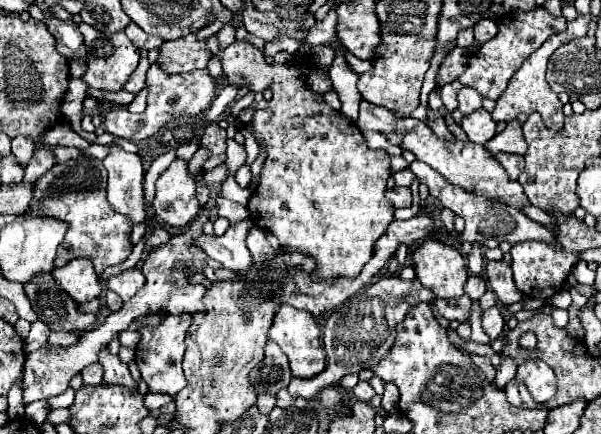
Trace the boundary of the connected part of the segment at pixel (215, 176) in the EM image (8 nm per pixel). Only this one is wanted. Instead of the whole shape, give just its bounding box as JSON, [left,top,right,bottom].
[203,164,227,190]

